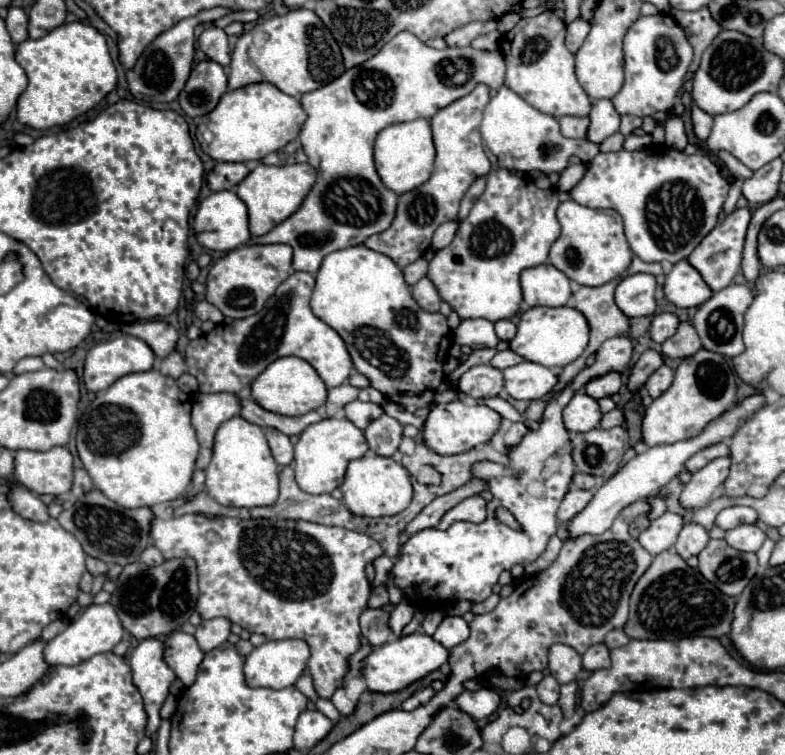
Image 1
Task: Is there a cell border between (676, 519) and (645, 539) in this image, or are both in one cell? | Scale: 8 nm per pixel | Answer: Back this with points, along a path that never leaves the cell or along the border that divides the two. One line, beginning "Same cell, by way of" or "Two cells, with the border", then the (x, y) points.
Same cell, by way of (648, 542)

